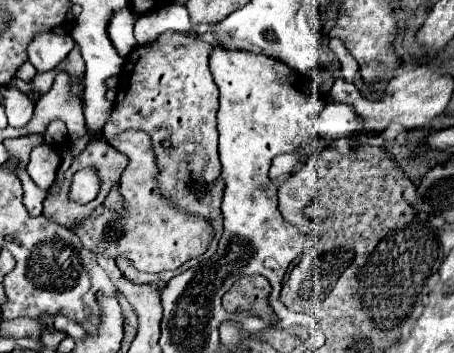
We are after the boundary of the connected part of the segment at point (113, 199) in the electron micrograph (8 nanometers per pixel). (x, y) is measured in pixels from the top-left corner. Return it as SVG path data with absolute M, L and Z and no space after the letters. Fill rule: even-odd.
M114 185L111 190L109 190L109 194L107 194L107 198L105 198L105 202L103 202L103 206L105 208L111 208L115 211L120 211L124 205L124 199L120 194L119 185Z

